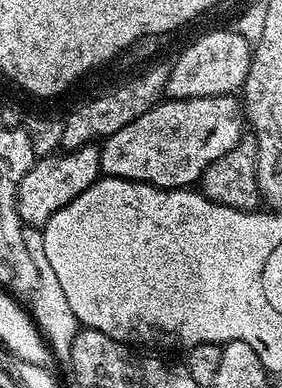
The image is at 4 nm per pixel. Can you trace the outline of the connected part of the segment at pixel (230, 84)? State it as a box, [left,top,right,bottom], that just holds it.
[164,29,253,99]

